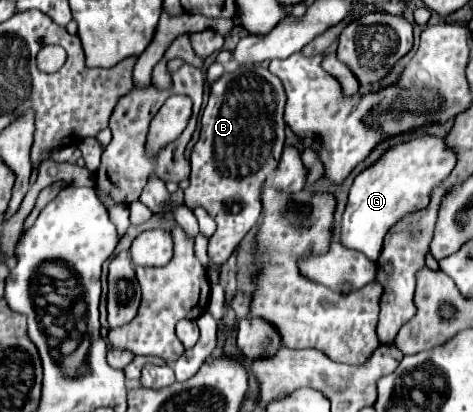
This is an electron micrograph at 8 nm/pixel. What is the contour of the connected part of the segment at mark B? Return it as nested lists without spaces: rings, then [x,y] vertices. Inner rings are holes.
[[[240,65],[234,71],[226,71],[210,91],[208,105],[202,113],[200,139],[194,145],[190,163],[190,187],[184,191],[184,205],[188,209],[204,207],[208,215],[216,221],[216,233],[208,241],[208,257],[214,265],[224,265],[242,237],[258,223],[262,213],[262,183],[278,167],[284,149],[284,105],[286,93],[278,77],[274,77],[264,65]]]

